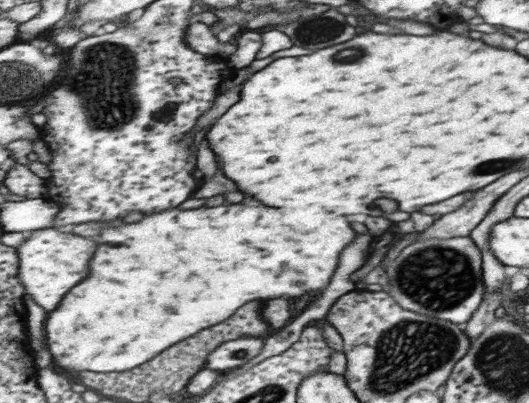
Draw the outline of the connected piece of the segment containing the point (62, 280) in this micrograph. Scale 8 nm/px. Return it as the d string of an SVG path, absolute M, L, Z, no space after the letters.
M54 226L31 231L31 235L16 248L20 257L20 278L27 294L46 314L56 310L62 298L90 274L90 262L96 254L96 242L84 236L60 232Z

